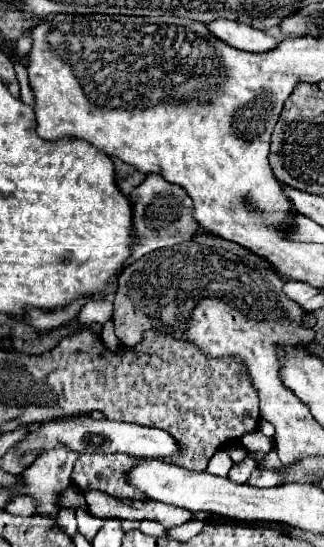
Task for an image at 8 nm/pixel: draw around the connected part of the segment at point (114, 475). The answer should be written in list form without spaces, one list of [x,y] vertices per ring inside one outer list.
[[[114,454],[110,458],[78,458],[74,464],[72,480],[80,490],[96,488],[118,498],[146,500],[142,492],[124,480],[124,472],[130,470],[134,462],[138,462],[138,458],[124,454]]]

